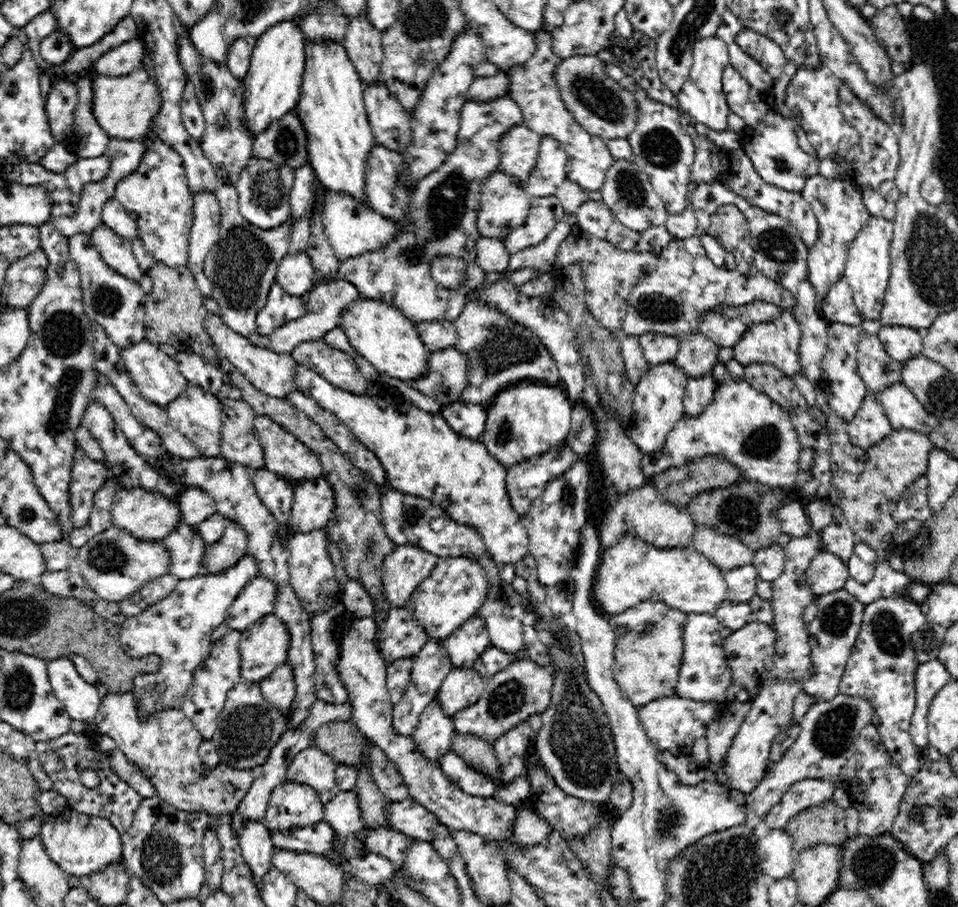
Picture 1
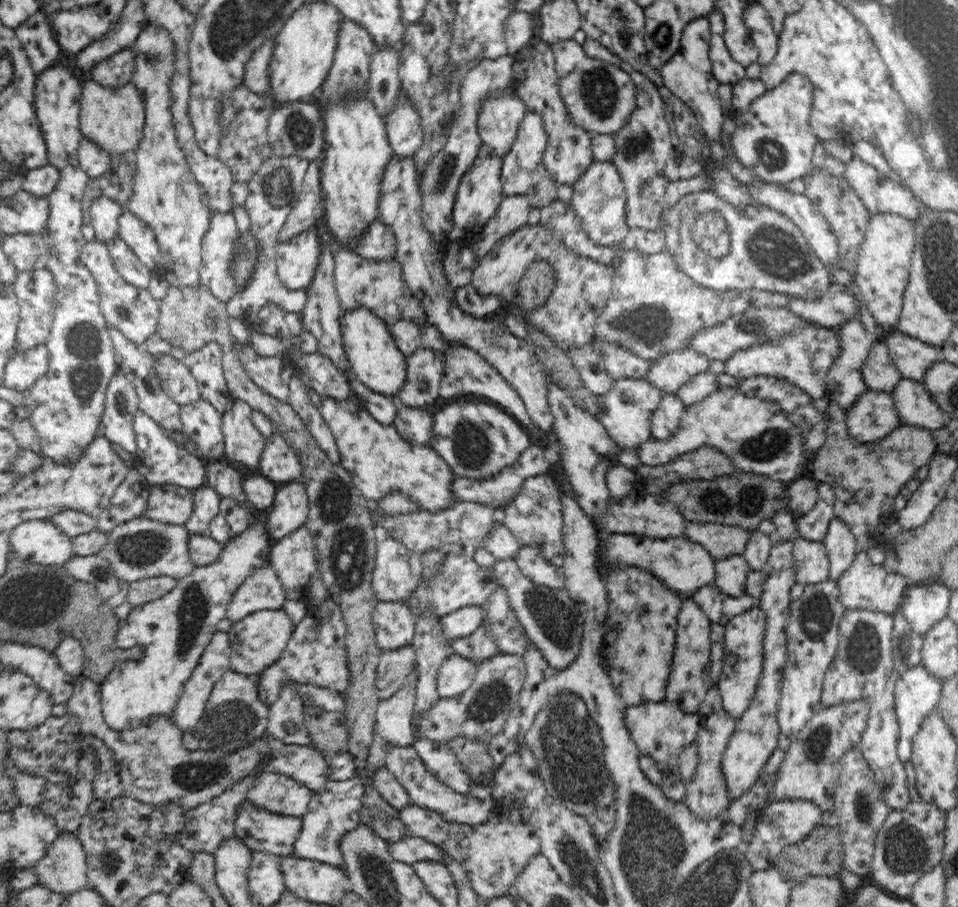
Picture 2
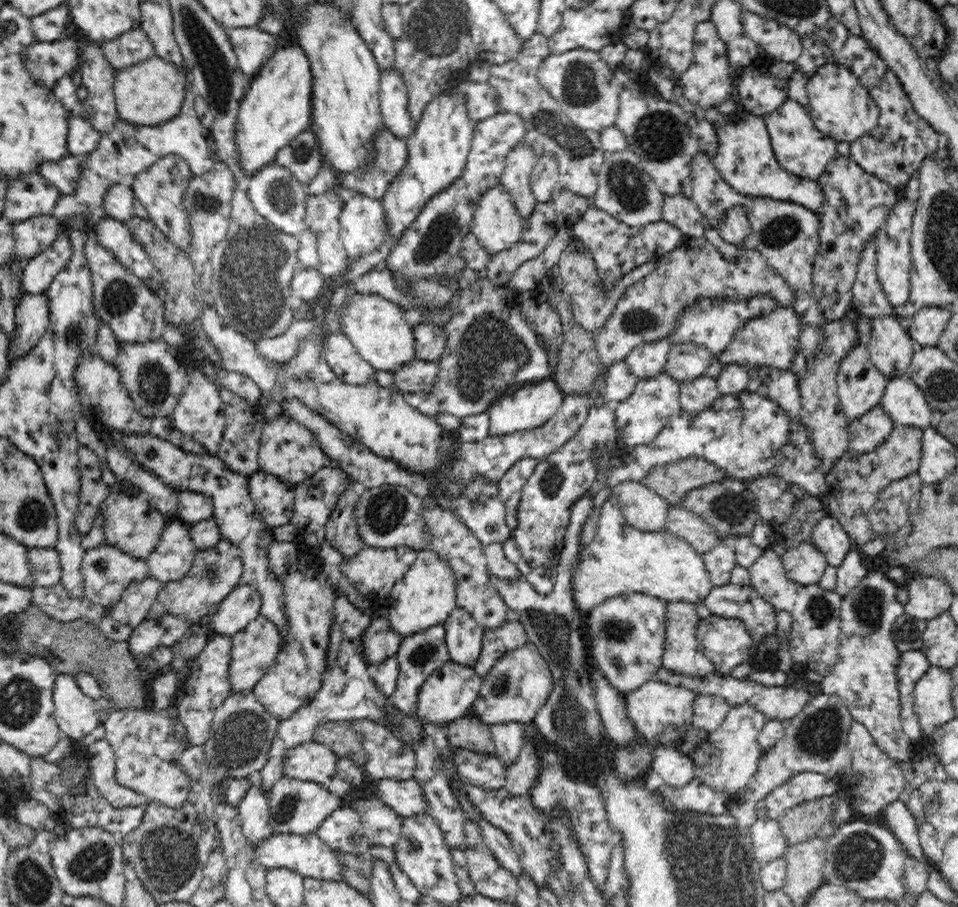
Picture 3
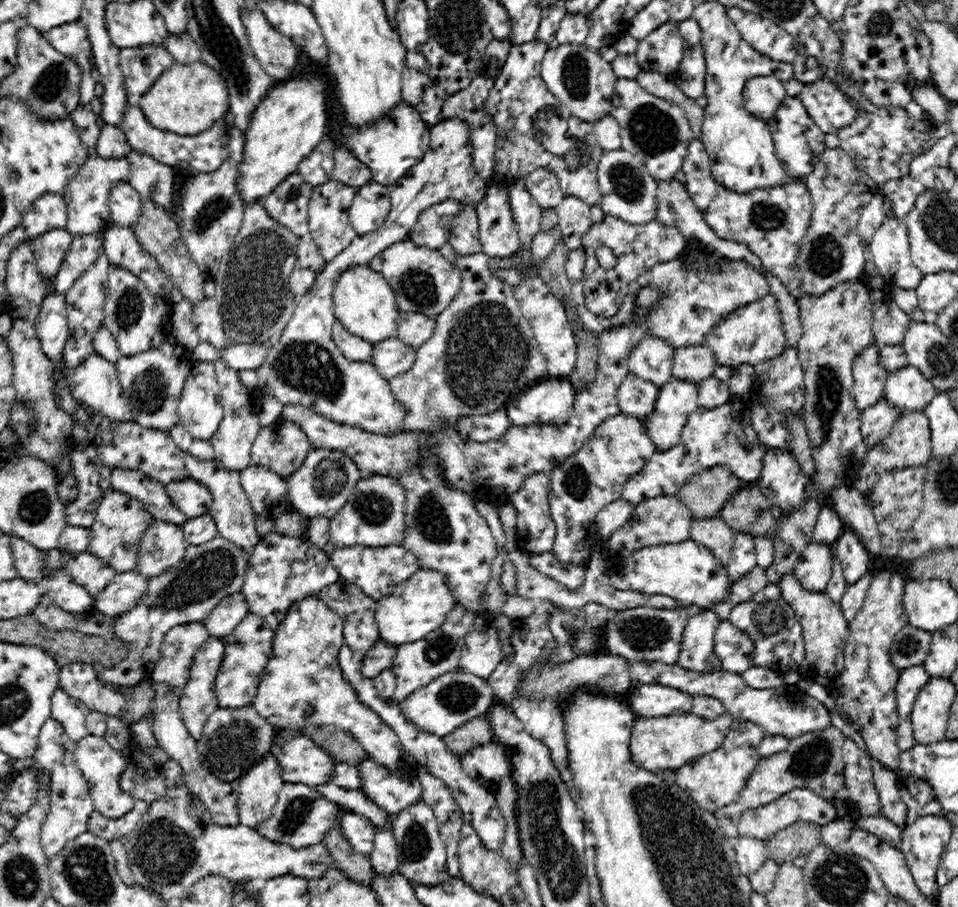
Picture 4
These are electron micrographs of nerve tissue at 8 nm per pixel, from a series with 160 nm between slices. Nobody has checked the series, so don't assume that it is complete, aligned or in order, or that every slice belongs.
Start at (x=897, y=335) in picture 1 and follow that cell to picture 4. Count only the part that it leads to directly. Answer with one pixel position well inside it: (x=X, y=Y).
(x=936, y=292)

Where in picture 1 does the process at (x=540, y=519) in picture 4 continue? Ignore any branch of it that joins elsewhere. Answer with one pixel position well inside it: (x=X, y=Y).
(x=524, y=482)

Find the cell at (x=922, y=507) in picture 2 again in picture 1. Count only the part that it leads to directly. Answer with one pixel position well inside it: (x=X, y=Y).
(x=945, y=471)

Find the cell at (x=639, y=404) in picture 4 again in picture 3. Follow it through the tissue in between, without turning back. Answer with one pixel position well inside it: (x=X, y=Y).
(x=621, y=382)

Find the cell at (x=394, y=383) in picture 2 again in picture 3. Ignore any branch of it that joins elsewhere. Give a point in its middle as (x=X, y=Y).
(x=378, y=327)

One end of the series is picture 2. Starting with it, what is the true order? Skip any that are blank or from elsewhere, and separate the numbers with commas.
2, 1, 3, 4

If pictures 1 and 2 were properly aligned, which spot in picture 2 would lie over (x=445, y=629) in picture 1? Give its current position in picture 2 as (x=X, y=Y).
(x=435, y=626)

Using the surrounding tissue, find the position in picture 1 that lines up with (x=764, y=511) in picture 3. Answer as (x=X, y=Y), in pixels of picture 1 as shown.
(x=781, y=521)

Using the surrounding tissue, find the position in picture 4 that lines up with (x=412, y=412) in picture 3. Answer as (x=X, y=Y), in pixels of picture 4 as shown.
(x=402, y=399)

